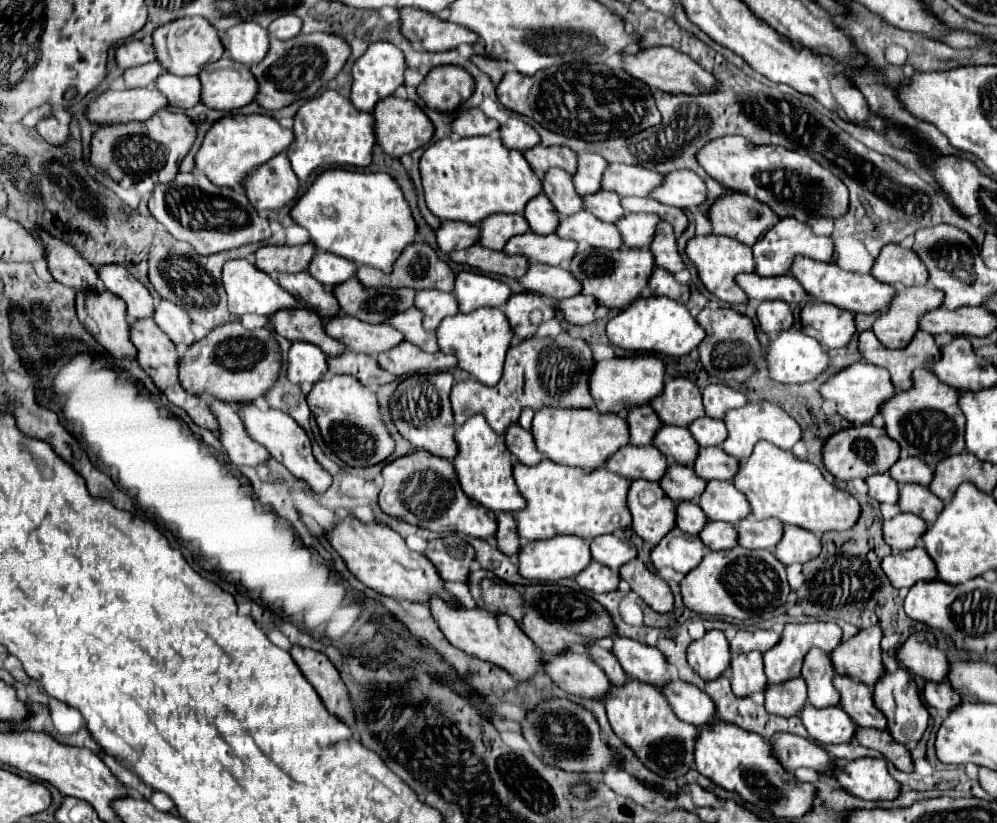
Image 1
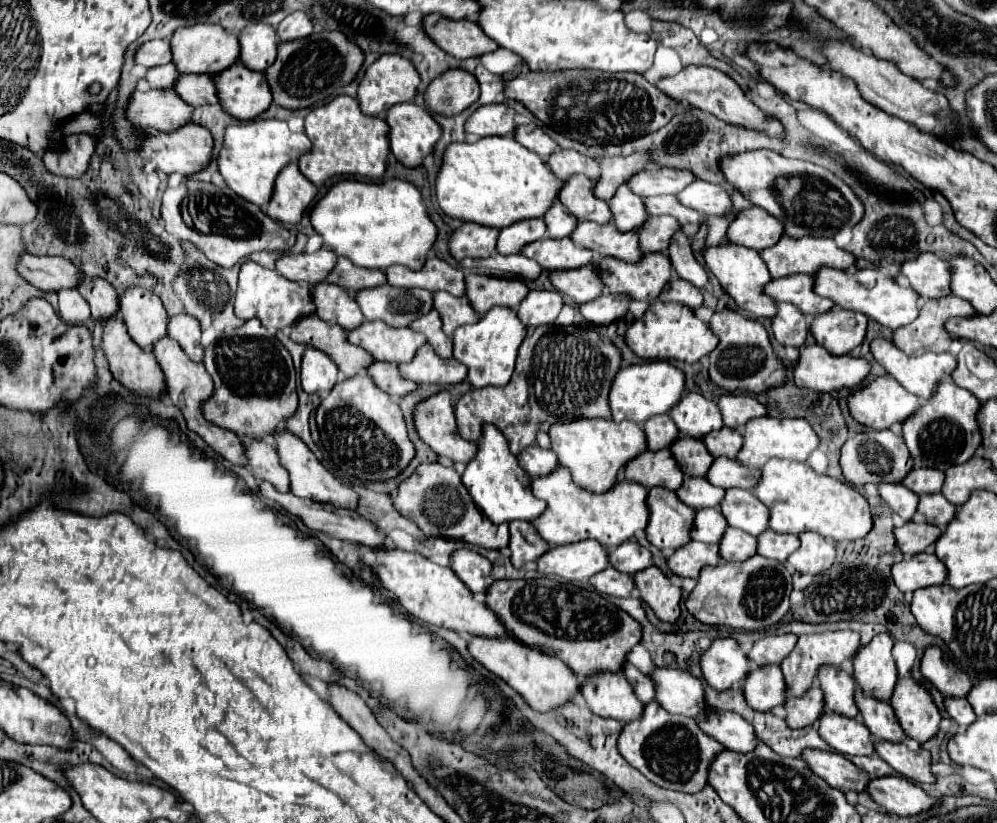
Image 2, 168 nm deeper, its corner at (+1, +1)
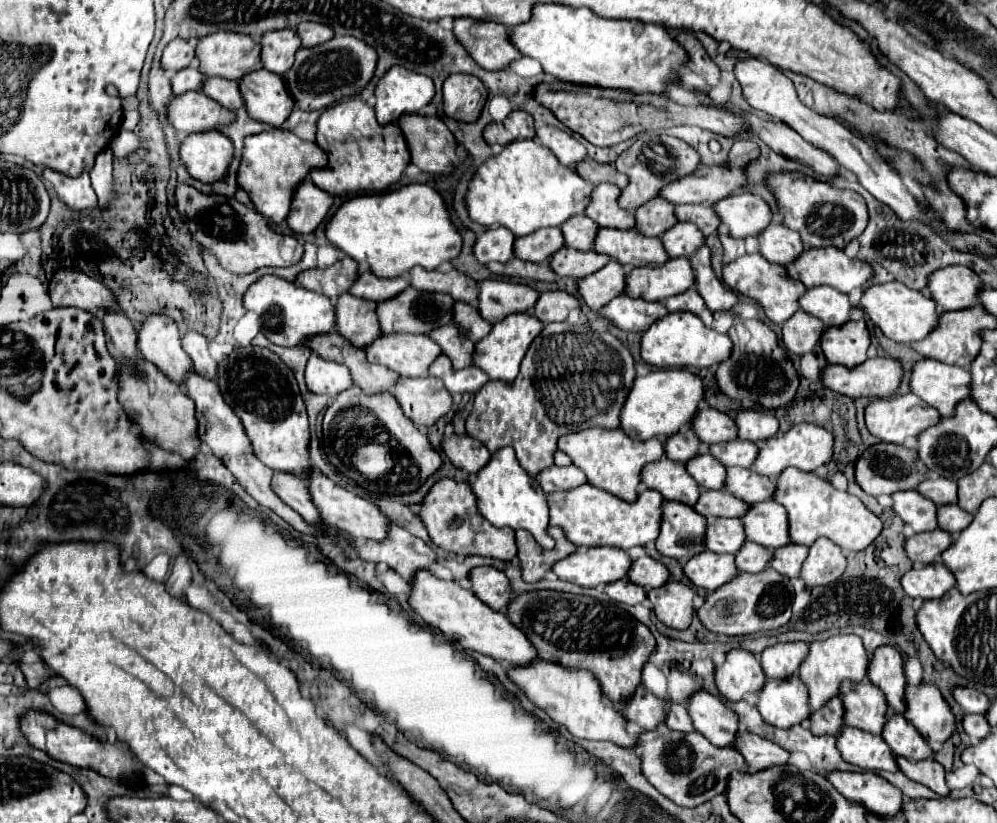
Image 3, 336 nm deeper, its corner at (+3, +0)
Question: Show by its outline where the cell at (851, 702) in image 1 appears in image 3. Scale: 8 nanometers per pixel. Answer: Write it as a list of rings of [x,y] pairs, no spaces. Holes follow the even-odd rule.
[[[888,714],[888,722],[882,730],[884,742],[894,750],[894,754],[908,760],[922,760],[930,756],[930,748],[924,738],[906,722],[902,714]]]

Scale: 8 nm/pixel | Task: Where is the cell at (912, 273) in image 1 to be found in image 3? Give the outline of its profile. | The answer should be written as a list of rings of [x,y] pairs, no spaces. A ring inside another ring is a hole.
[[[960,264],[946,266],[928,276],[928,290],[930,290],[930,296],[936,302],[936,306],[940,306],[940,310],[944,310],[944,312],[962,310],[962,308],[970,308],[970,306],[978,304],[976,294],[980,290],[980,278],[968,266],[960,266]]]

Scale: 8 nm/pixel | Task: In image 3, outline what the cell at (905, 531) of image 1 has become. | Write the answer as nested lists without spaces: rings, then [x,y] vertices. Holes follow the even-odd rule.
[[[932,530],[932,532],[920,532],[906,538],[904,550],[916,566],[926,566],[934,562],[936,556],[940,556],[940,552],[950,544],[952,544],[952,536],[948,532]]]

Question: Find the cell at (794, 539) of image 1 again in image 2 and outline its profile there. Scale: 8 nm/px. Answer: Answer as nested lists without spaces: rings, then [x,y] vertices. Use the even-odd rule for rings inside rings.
[[[802,533],[800,549],[786,561],[786,565],[798,573],[818,575],[830,569],[836,563],[836,547],[834,541],[818,535],[818,533]]]

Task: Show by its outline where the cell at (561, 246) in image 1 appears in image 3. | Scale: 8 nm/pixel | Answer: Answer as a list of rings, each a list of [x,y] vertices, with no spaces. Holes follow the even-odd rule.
[[[564,246],[564,250],[558,250],[556,254],[552,254],[548,264],[558,276],[584,278],[584,276],[600,270],[608,260],[610,260],[608,256],[598,254],[594,250],[580,252],[580,250],[572,250],[572,248]]]

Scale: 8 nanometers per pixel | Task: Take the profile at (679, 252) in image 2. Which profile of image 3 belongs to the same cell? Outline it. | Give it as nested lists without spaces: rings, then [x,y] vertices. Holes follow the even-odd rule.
[[[700,246],[700,250],[696,250],[696,254],[692,254],[690,266],[694,270],[694,278],[696,278],[696,290],[700,292],[700,296],[704,298],[706,306],[710,310],[728,310],[732,308],[738,298],[734,292],[730,292],[726,288],[726,284],[722,284],[712,268],[710,268],[710,248],[708,246]]]

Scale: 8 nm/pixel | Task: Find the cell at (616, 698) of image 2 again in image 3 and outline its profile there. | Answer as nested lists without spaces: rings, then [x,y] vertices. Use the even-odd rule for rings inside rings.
[[[638,686],[636,694],[624,702],[624,708],[620,712],[628,722],[636,722],[644,730],[654,730],[658,722],[666,718],[666,702],[662,698],[656,698],[644,686]]]

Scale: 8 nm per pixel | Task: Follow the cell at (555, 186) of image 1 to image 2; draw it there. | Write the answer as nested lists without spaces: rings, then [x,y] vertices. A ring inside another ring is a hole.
[[[572,177],[566,181],[560,203],[574,213],[574,217],[582,221],[596,221],[596,223],[608,223],[612,221],[612,213],[606,201],[600,201],[592,193],[594,181],[588,177]]]

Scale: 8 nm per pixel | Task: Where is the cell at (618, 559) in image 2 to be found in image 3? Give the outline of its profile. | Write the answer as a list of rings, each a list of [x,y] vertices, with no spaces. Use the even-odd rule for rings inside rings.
[[[642,556],[632,560],[632,570],[628,570],[628,580],[632,580],[638,586],[654,588],[662,586],[668,580],[668,570],[664,568],[662,562],[650,556]]]

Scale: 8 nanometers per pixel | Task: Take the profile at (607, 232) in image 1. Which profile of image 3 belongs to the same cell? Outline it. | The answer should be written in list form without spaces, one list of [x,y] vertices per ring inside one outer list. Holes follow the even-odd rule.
[[[600,228],[596,234],[594,250],[620,262],[624,270],[648,264],[660,266],[668,260],[668,254],[664,254],[660,238],[648,238],[636,230]]]

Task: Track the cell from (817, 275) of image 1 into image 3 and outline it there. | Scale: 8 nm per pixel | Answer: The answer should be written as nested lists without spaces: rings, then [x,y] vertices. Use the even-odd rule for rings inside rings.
[[[888,282],[888,284],[872,284],[862,292],[860,310],[870,316],[870,320],[890,338],[896,342],[916,342],[922,340],[928,332],[934,330],[940,312],[936,304],[930,300],[926,292],[910,290],[902,282]]]

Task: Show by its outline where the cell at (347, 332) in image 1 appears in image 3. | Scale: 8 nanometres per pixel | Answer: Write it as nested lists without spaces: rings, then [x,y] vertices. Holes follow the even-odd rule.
[[[380,334],[376,340],[372,340],[368,346],[362,346],[364,354],[368,356],[368,362],[374,364],[384,364],[386,368],[394,370],[400,376],[426,376],[428,366],[434,362],[436,356],[442,354],[440,346],[432,342],[424,334]]]

